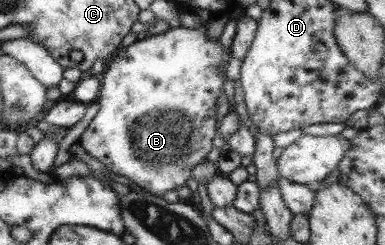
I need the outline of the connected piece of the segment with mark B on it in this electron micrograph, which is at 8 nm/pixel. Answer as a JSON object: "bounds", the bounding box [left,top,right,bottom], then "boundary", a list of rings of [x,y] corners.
{"bounds":[77,25,230,197],"boundary":[[[180,25],[119,47],[99,82],[98,111],[77,140],[105,170],[131,180],[150,195],[161,197],[167,190],[192,184],[191,170],[206,160],[211,139],[216,136],[217,96],[223,92],[226,79],[225,71],[219,71],[219,66],[229,60],[230,52],[223,50],[218,39],[209,42],[205,32],[206,27],[202,25],[199,28]]]}

